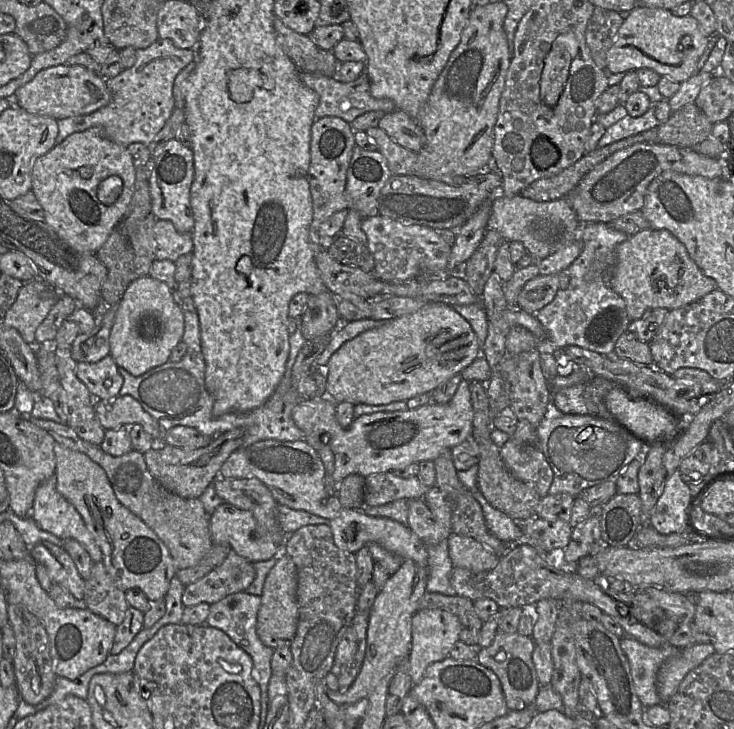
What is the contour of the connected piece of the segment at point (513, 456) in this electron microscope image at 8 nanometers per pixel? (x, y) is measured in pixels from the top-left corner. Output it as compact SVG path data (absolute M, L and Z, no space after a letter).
M511 438L500 448L500 455L510 472L533 487L541 499L548 495L553 472L535 444L518 443Z

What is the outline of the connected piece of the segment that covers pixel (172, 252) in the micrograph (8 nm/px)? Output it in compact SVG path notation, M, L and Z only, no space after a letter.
M157 220L154 228L155 258L158 260L170 260L175 262L181 255L193 251L191 233L180 233L169 220Z

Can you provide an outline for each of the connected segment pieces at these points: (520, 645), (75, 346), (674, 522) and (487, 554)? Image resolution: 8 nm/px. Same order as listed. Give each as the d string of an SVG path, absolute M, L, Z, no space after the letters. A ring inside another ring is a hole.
M498 631L492 644L478 648L476 661L490 669L499 679L506 706L509 710L522 710L533 706L541 687L533 663L532 654L535 643L532 637L516 633Z
M116 306L107 309L96 317L94 329L80 333L71 346L71 356L76 362L94 363L110 354L110 332L115 320Z
M678 469L667 476L662 493L649 518L651 525L660 534L687 532L685 511L691 491Z
M451 534L448 552L453 567L465 568L474 573L494 569L499 557L473 538Z

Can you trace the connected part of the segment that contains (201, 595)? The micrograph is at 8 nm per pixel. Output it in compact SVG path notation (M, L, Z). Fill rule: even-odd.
M229 549L219 566L185 586L182 604L184 607L200 603L212 605L228 595L245 591L252 584L255 575L254 564Z

